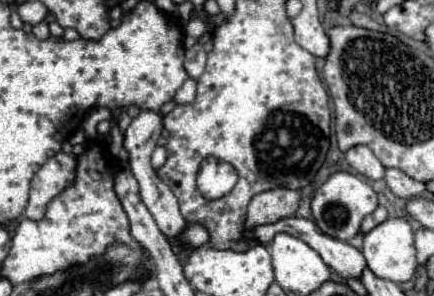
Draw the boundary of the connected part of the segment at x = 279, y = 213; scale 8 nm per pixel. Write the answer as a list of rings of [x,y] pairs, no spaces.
[[[274,188],[260,192],[248,206],[246,226],[254,228],[258,224],[272,224],[282,218],[294,216],[298,210],[300,192],[288,188]]]

